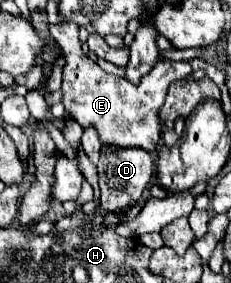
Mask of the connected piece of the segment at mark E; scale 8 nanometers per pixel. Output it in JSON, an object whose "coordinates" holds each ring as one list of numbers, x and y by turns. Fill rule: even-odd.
{"coordinates":[[63,20,59,26,49,26,51,36,63,50,67,64,63,68,63,104,71,112,73,120,77,120,83,128,95,126,103,144,113,144,121,148,143,148,153,152,161,138,159,124,159,108,165,102,167,90,173,82,187,78,193,70,189,62,169,62,159,60,155,68,143,76,141,84,131,84,125,78,107,74,99,68,95,60,83,54,79,44,79,24,71,20]]}

